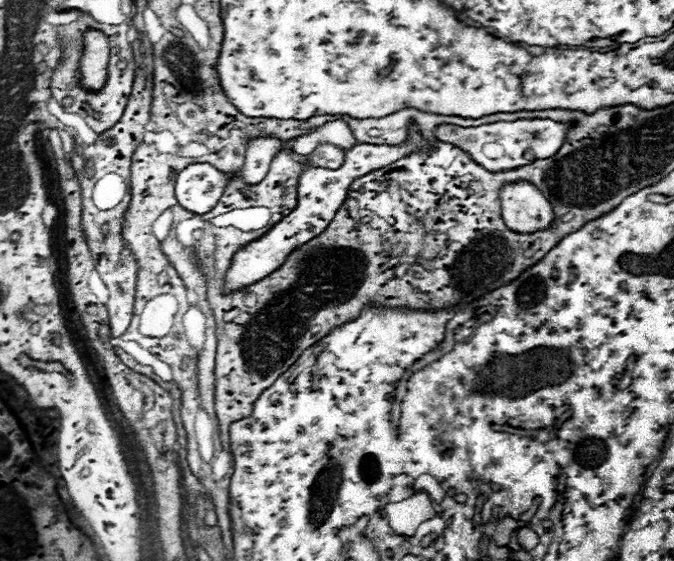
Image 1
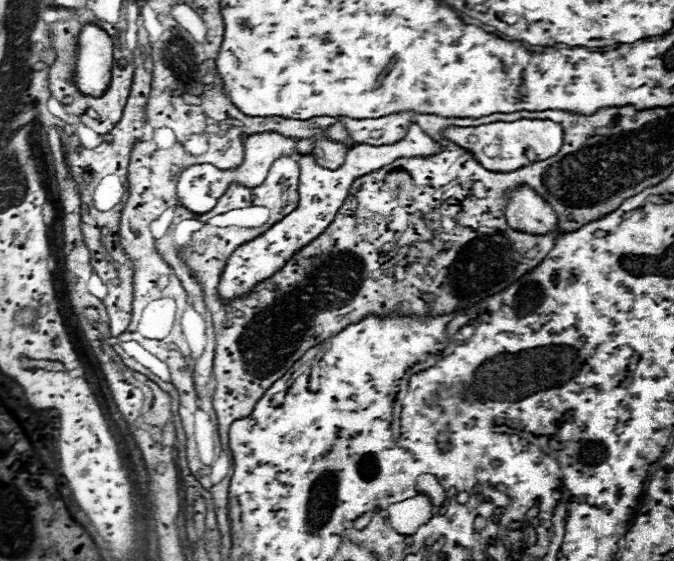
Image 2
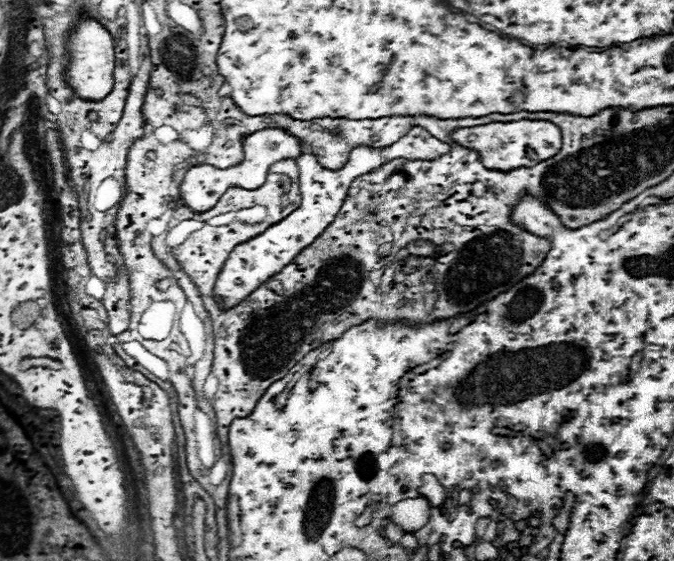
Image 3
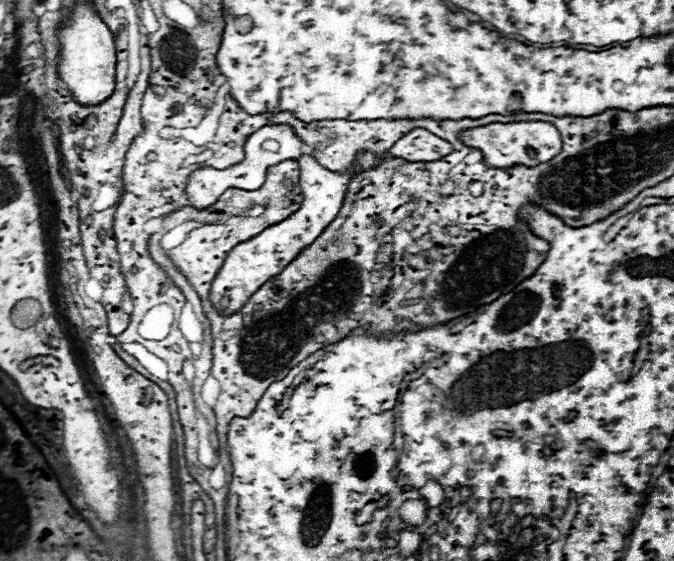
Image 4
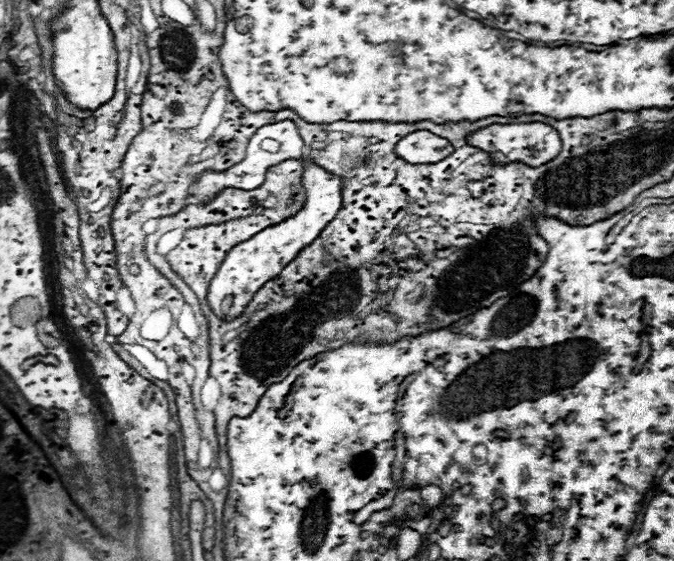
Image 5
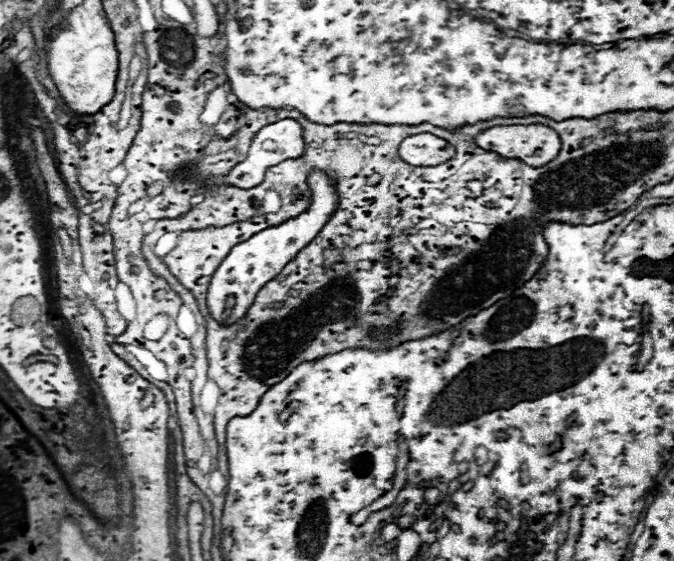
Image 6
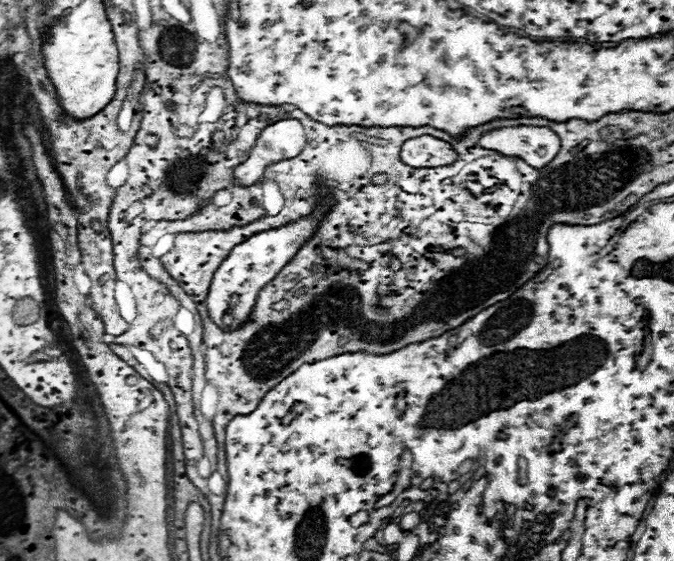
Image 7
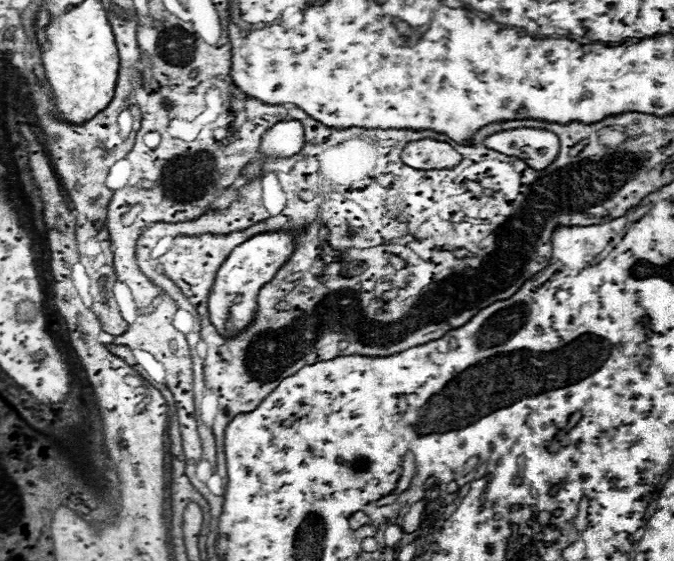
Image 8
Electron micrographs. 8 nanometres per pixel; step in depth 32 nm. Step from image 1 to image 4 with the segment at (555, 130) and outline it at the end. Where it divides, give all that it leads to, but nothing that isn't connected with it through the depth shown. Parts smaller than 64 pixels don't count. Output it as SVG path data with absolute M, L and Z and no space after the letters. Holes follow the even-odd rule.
M508 122L508 124L488 124L470 130L462 130L458 134L460 142L468 148L476 148L484 156L484 164L490 168L512 168L512 166L534 166L546 160L552 160L560 148L562 138L554 124L550 122Z

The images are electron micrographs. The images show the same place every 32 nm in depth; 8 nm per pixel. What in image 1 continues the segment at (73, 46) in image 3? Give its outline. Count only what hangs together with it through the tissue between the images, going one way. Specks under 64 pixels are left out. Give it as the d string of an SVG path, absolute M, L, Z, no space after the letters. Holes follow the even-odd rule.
M98 30L84 34L84 56L82 56L82 84L92 90L100 90L106 82L108 66L108 38Z

